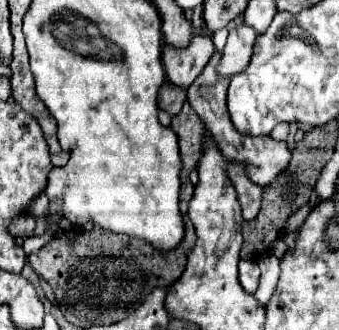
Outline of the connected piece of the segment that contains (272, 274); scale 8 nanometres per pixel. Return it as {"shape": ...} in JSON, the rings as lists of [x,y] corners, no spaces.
{"shape":[[[269,255],[269,257],[261,257],[259,261],[259,269],[261,269],[261,283],[259,289],[255,291],[255,299],[265,305],[271,297],[271,293],[275,291],[277,279],[279,279],[279,259]]]}

